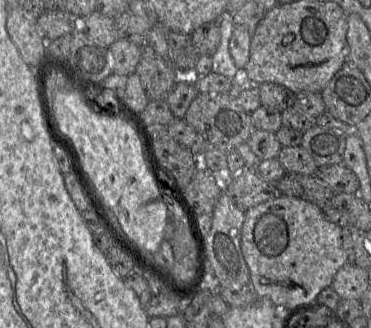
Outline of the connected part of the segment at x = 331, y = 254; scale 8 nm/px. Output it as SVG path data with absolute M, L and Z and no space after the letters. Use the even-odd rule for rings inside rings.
M283 194L246 210L241 230L241 251L249 270L250 286L260 300L268 300L280 310L315 301L324 288L331 286L337 271L347 263L341 230L342 227L325 218L317 205Z

